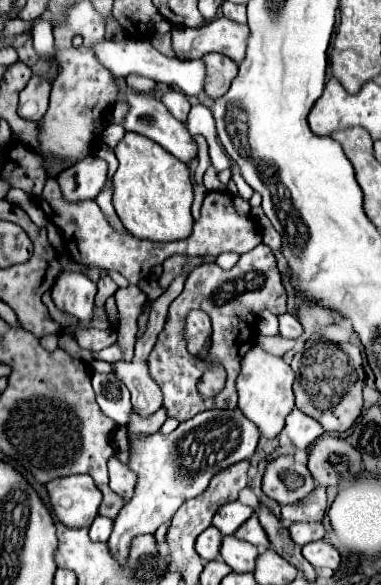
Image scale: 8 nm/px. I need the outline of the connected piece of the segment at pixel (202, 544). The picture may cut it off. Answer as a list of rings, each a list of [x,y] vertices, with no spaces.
[[[213,525],[207,527],[207,531],[203,531],[203,533],[197,537],[197,553],[199,553],[205,561],[217,559],[217,557],[219,557],[221,539],[223,539],[223,535],[219,533],[219,529],[215,529]]]

